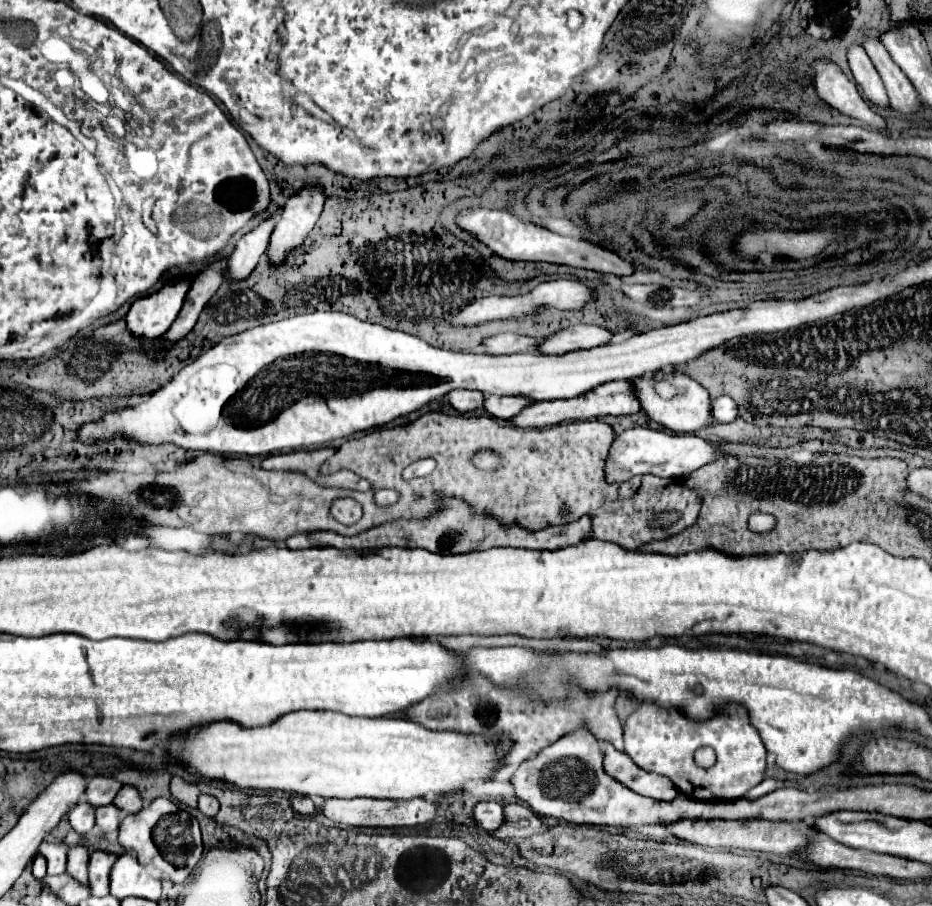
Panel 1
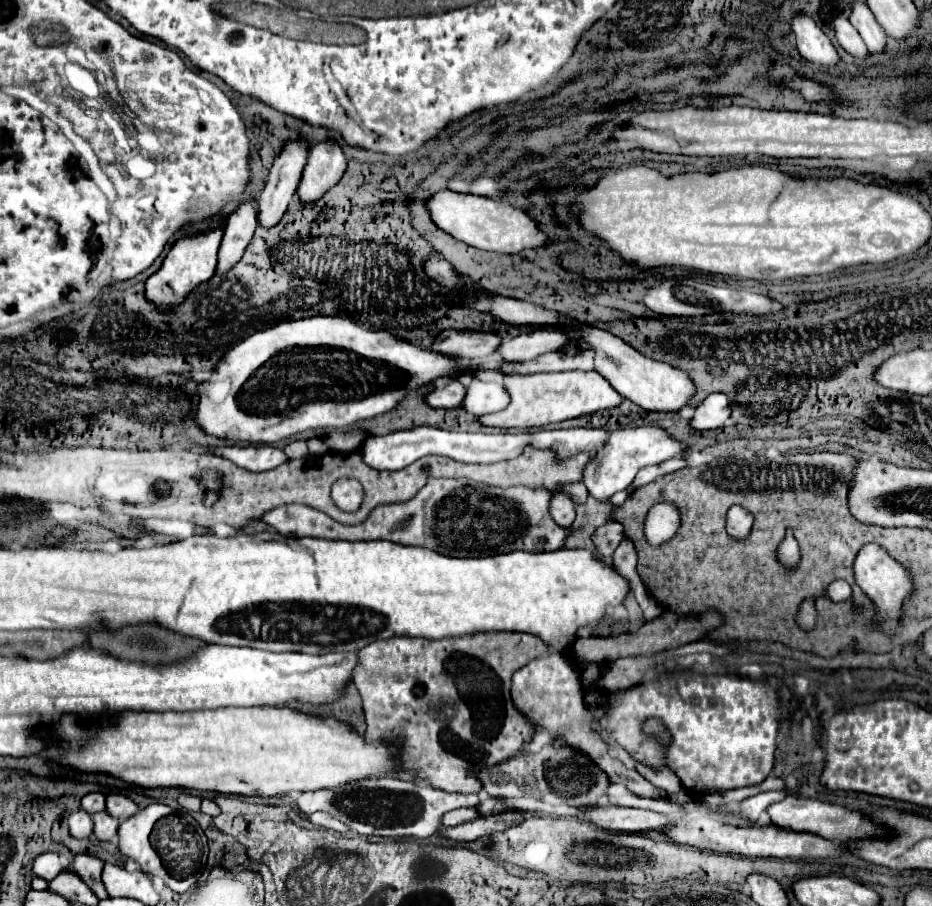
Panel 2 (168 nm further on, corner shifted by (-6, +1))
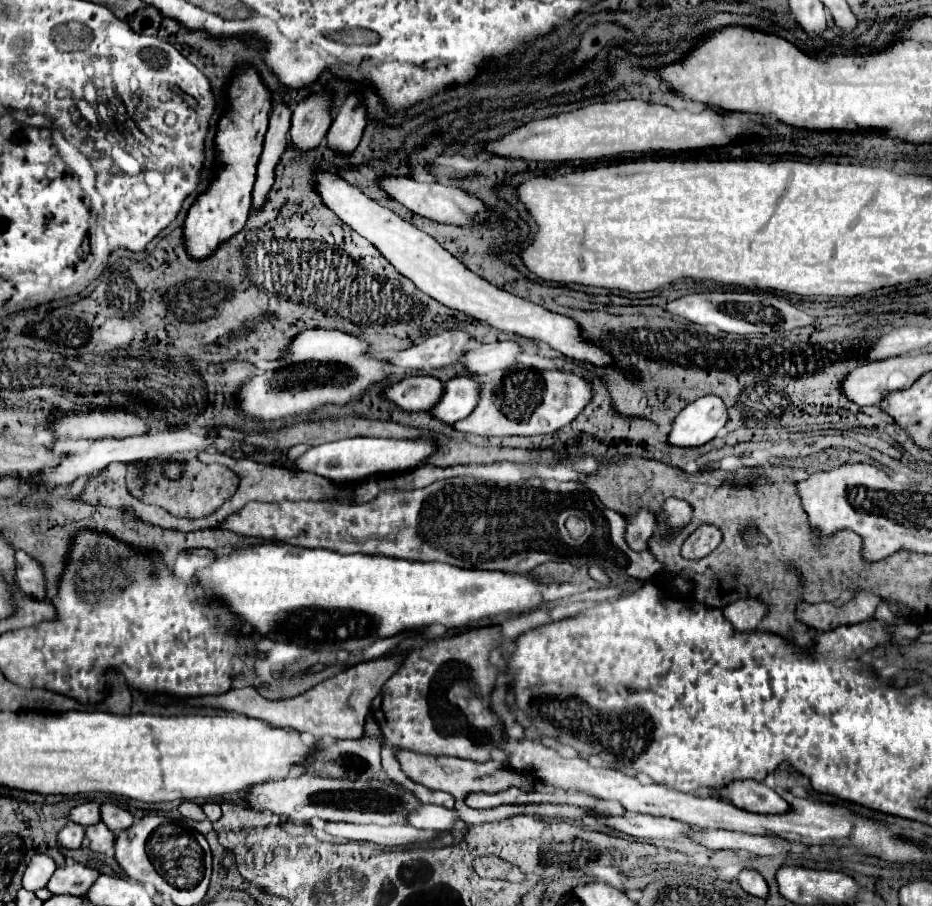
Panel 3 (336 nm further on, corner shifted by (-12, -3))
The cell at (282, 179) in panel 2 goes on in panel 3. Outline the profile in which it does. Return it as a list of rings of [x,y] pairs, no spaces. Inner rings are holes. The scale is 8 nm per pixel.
[[[318,94],[302,100],[294,114],[290,126],[290,144],[298,152],[310,152],[318,148],[322,138],[330,128],[330,102],[328,94]]]

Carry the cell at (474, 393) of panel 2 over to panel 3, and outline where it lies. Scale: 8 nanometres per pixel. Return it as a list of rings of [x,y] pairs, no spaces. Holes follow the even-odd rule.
[[[458,376],[444,384],[442,400],[430,410],[432,416],[446,424],[454,424],[470,416],[470,410],[478,404],[478,394],[482,384],[476,382],[472,376]]]

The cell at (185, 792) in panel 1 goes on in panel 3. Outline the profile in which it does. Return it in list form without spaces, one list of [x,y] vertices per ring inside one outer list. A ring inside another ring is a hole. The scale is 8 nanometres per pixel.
[[[182,802],[182,804],[178,806],[178,812],[180,812],[182,816],[192,818],[192,820],[198,820],[198,822],[206,818],[206,814],[202,812],[202,806],[200,806],[198,802]]]

